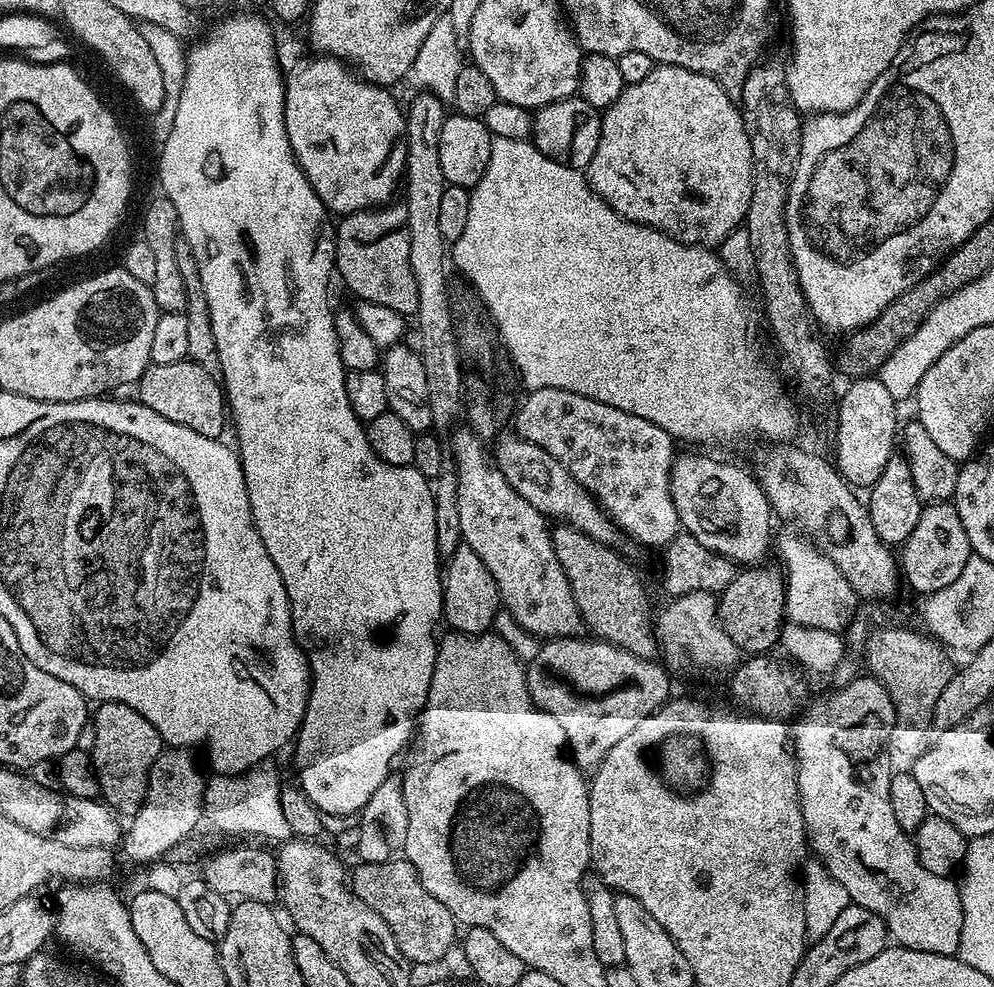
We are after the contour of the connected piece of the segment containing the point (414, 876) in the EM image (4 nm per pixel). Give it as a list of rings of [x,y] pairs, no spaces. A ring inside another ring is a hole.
[[[393,858],[385,864],[366,864],[360,862],[357,865],[357,868],[351,869],[350,872],[353,892],[356,896],[362,898],[390,926],[391,933],[394,934],[399,950],[402,951],[403,956],[407,958],[409,963],[413,965],[432,964],[440,961],[449,952],[455,940],[457,943],[458,932],[456,936],[456,928],[458,929],[458,922],[450,914],[450,910],[442,905],[442,902],[434,898],[422,885],[422,880],[418,878],[418,870],[414,870],[412,863],[403,858]]]

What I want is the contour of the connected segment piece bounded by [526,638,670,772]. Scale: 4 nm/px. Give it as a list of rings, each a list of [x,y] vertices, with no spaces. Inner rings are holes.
[[[599,638],[545,639],[538,650],[538,658],[527,661],[526,671],[532,702],[543,708],[544,711],[551,712],[552,704],[564,704],[564,700],[568,700],[568,696],[576,696],[576,700],[572,700],[572,708],[576,708],[576,712],[572,712],[572,730],[568,730],[568,728],[563,728],[563,730],[568,738],[569,753],[584,772],[595,771],[610,750],[618,742],[622,742],[622,738],[626,738],[626,734],[630,734],[630,730],[634,730],[634,726],[638,726],[638,722],[642,722],[650,714],[654,714],[670,696],[668,693],[670,672],[663,663],[640,658]],[[588,680],[592,680],[592,692],[600,692],[600,688],[596,688],[596,684],[600,684],[600,680],[604,680],[604,696],[612,696],[612,700],[584,700],[584,696],[580,696],[580,692],[584,692],[584,684],[588,684]]]

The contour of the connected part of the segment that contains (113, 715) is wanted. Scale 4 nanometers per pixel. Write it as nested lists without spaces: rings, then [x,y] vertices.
[[[104,702],[97,708],[100,708],[94,712],[97,738],[90,755],[100,777],[100,796],[117,813],[135,814],[148,793],[148,775],[162,751],[160,735],[150,722],[146,722],[146,718],[142,718],[142,714],[138,714],[138,710],[130,706]]]

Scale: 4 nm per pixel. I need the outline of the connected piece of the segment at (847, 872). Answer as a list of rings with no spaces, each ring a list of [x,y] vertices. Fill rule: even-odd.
[[[870,674],[863,675],[857,675],[848,684],[837,687],[837,692],[825,704],[816,704],[812,709],[809,707],[790,728],[790,747],[796,757],[800,805],[802,806],[804,830],[808,833],[808,843],[811,851],[814,853],[815,859],[820,860],[834,878],[846,888],[849,901],[862,906],[866,910],[870,910],[874,914],[878,914],[878,918],[882,918],[882,922],[888,928],[889,937],[899,947],[909,948],[910,950],[922,950],[930,954],[956,956],[960,951],[960,935],[962,934],[962,918],[964,917],[962,902],[960,901],[960,889],[955,879],[939,876],[938,874],[930,874],[930,870],[926,870],[926,866],[922,866],[922,862],[918,860],[913,837],[909,833],[904,832],[902,826],[898,826],[898,821],[894,819],[894,809],[890,806],[890,782],[894,775],[894,767],[892,768],[891,762],[888,761],[888,751],[892,738],[892,730],[896,726],[896,711],[894,710],[894,702],[890,702],[888,691]]]

